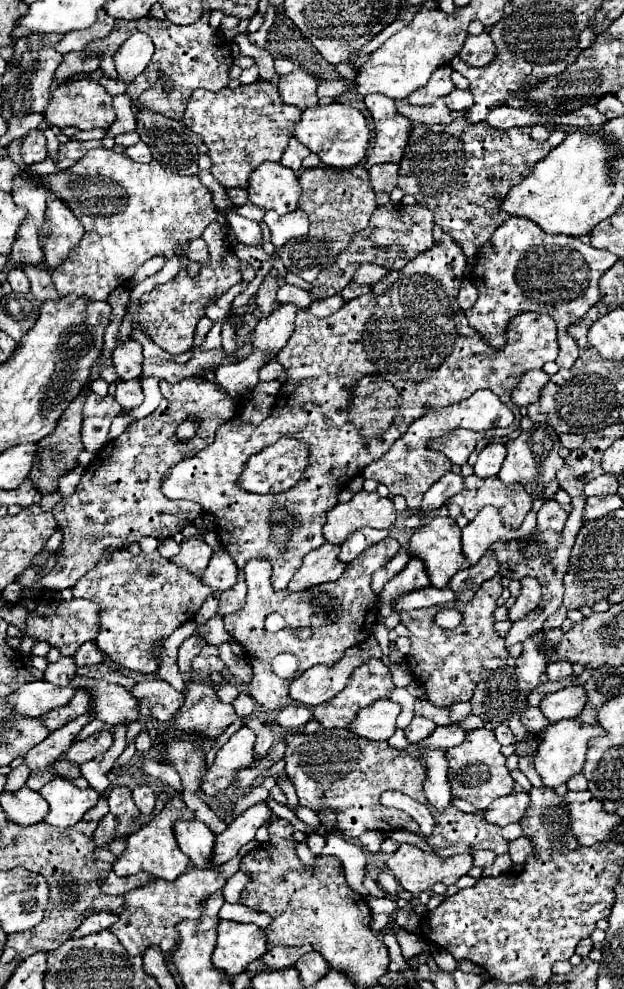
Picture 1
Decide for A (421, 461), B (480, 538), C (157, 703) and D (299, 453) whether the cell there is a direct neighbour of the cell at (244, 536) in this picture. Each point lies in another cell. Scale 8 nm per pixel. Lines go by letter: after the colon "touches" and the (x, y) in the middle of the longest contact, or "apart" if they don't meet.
A: touches (453, 429)
B: apart
C: apart
D: touches (262, 450)

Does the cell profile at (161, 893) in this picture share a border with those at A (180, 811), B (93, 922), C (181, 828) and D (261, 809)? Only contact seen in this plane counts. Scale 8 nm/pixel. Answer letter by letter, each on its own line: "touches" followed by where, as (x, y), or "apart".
A: touches (172, 880)
B: touches (114, 922)
C: touches (202, 868)
D: touches (227, 861)

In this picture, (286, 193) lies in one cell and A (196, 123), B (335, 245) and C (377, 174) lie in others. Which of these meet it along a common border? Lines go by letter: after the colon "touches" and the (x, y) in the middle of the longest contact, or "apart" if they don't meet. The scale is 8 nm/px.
A: touches (256, 168)
B: touches (300, 189)
C: apart

